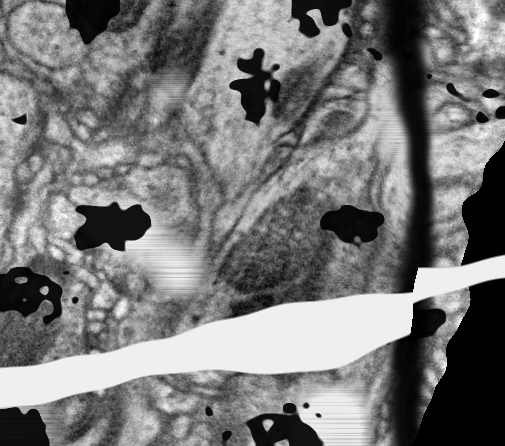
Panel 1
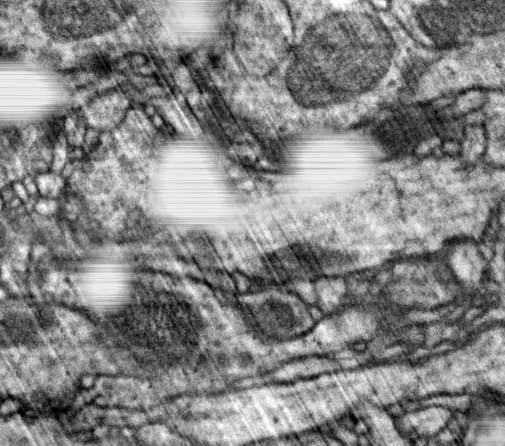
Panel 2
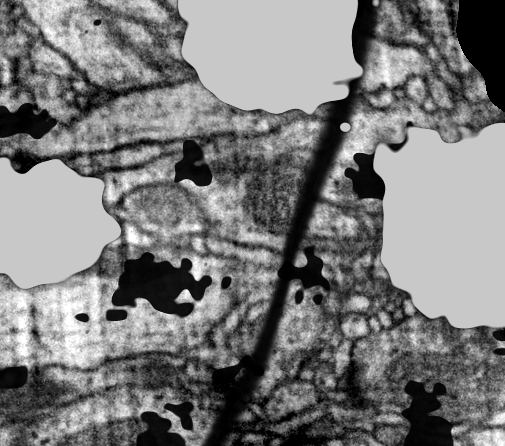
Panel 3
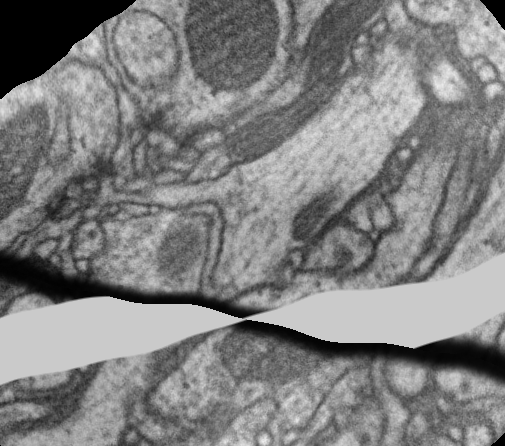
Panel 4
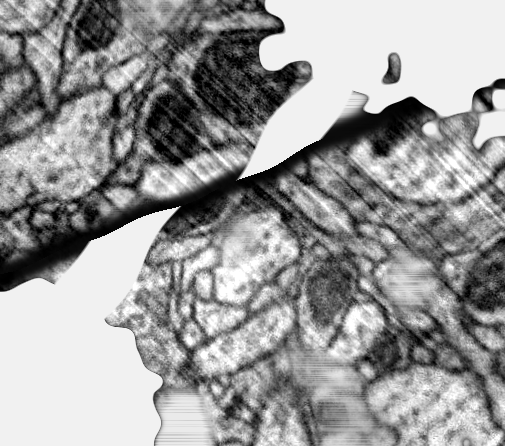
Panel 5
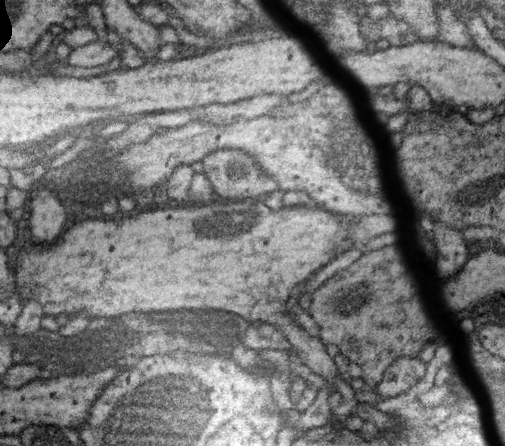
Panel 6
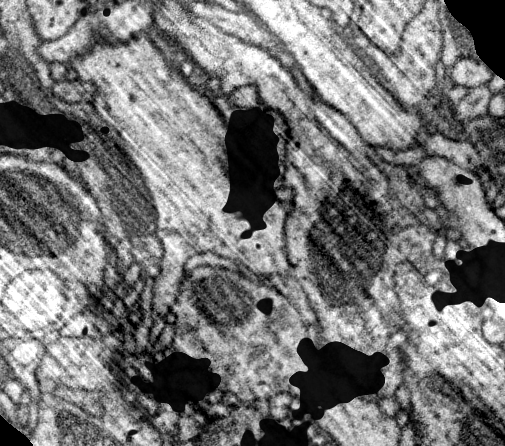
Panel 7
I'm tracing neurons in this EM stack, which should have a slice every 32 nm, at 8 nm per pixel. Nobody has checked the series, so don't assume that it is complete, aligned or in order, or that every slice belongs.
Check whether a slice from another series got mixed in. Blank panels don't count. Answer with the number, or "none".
5

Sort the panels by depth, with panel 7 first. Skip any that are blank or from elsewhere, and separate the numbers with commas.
7, 4, 6, 1, 2, 3

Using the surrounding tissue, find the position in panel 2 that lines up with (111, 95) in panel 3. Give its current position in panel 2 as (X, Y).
(319, 428)

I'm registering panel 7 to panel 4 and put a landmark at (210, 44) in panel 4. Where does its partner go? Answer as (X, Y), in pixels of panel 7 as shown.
(37, 236)

